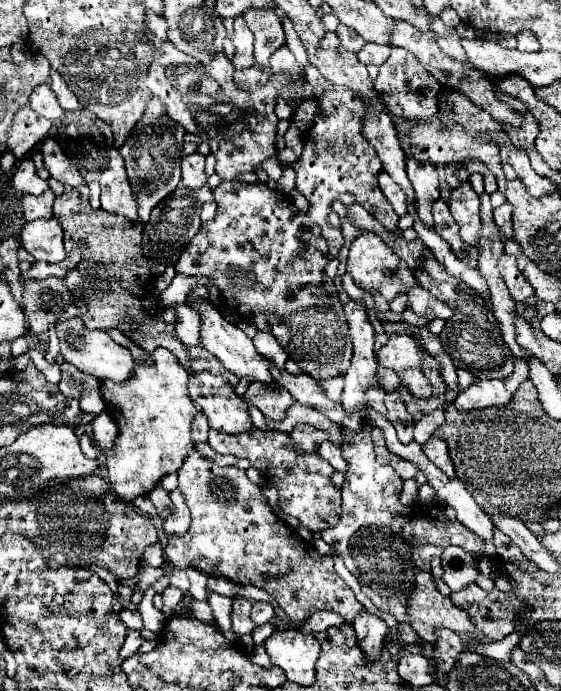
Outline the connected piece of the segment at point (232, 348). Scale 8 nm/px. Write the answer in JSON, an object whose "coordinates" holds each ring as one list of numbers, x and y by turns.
{"coordinates":[[186,297,186,305,190,305,194,311,198,311,200,315,200,339,202,339,202,347,212,353,228,371,232,371,238,377,254,377,256,381,272,381,270,371,268,371,268,359,264,359,260,353,256,353,256,347,252,345,252,339,238,329,236,325,228,323,224,319,224,315,208,301,202,297]]}

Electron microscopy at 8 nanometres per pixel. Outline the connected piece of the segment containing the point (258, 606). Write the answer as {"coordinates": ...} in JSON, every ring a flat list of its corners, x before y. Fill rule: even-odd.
{"coordinates":[[260,601,252,605,252,621,254,621,256,625,268,623,272,617,274,617,274,607,272,607,272,605,260,603]]}

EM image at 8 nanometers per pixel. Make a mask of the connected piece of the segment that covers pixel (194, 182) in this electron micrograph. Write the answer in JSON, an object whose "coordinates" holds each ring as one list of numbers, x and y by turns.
{"coordinates":[[192,153,182,159,182,185,190,189,200,189,206,185,206,173,204,173,204,155]]}

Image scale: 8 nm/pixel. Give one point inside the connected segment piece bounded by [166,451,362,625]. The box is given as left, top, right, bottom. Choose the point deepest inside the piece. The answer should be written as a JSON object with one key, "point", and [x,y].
{"point":[234,535]}

